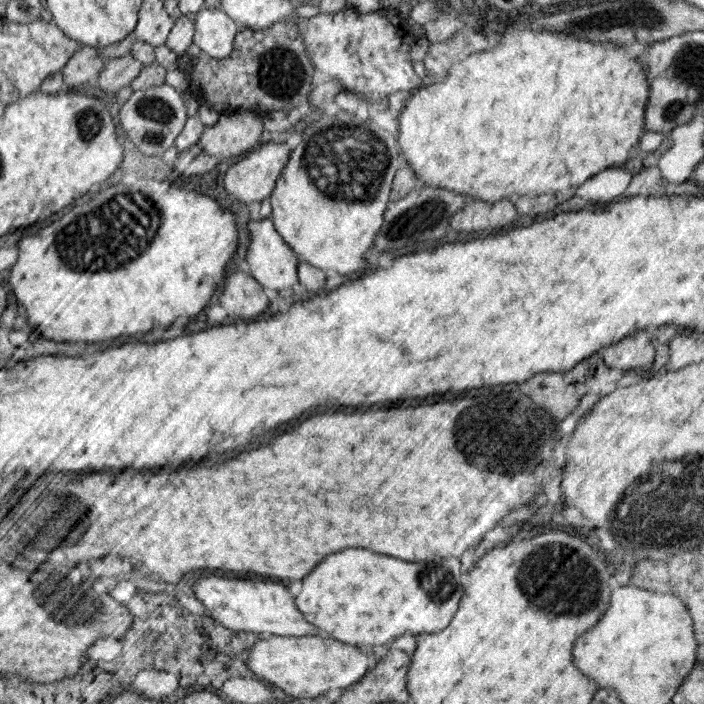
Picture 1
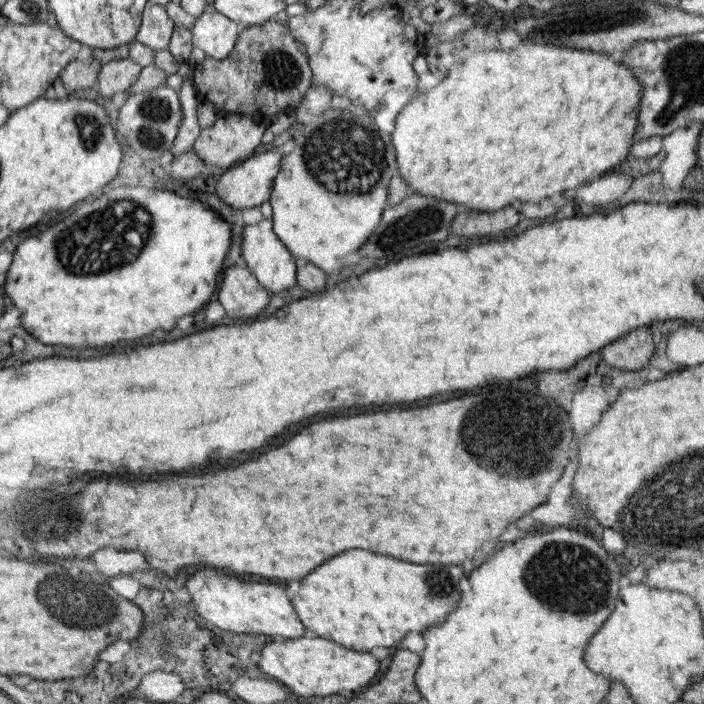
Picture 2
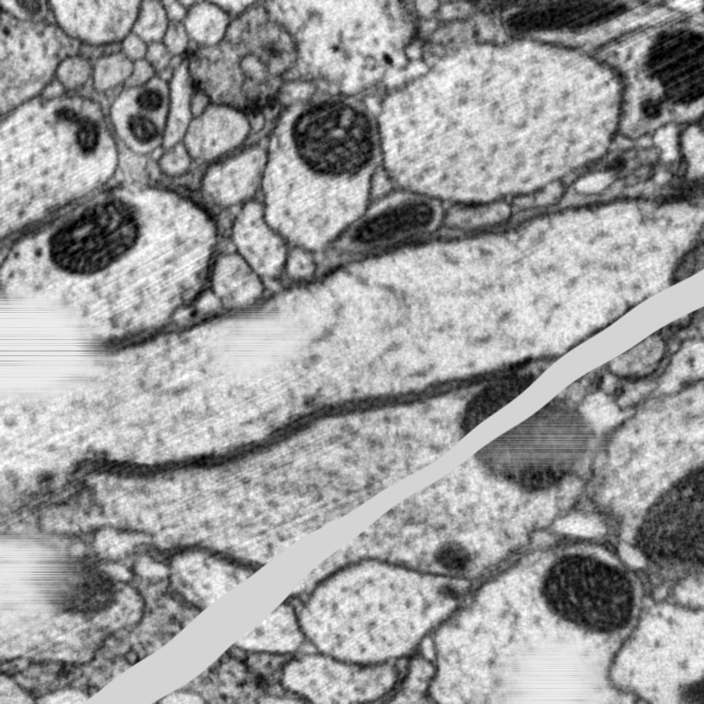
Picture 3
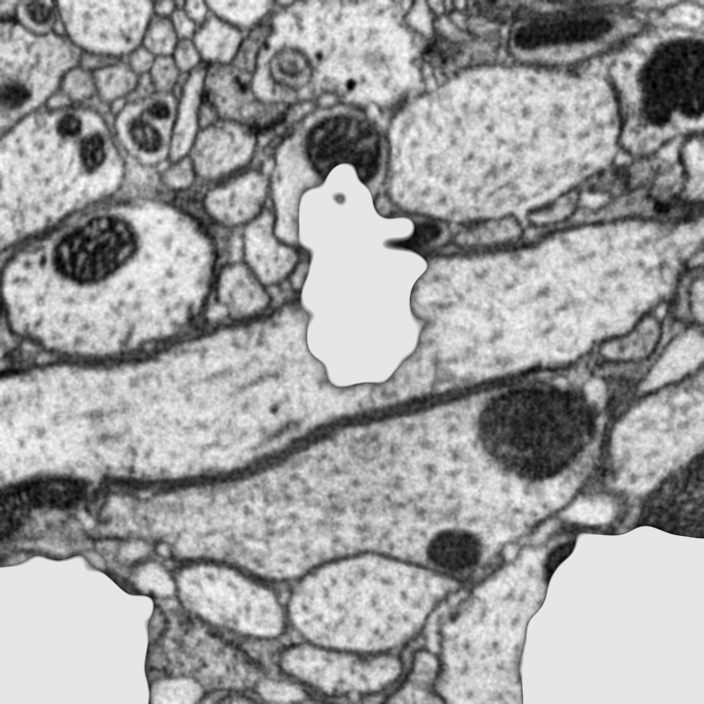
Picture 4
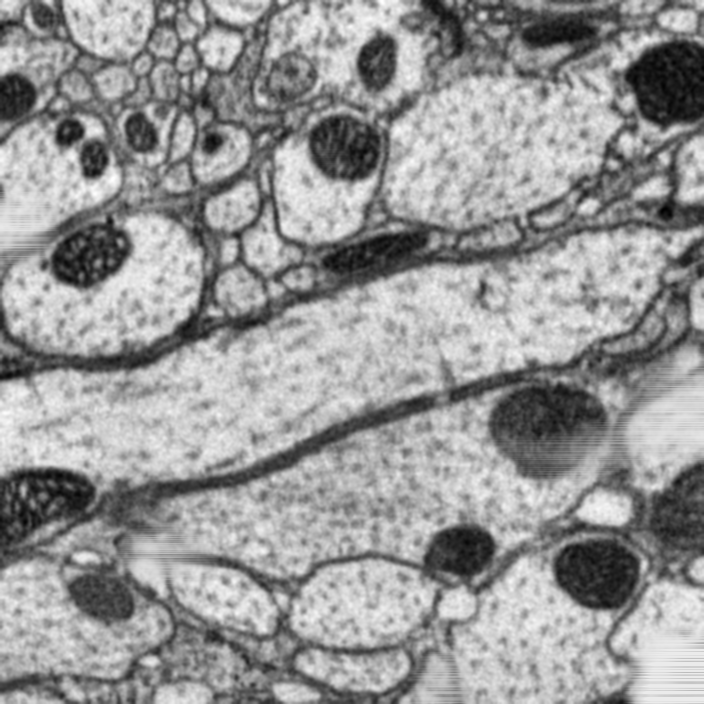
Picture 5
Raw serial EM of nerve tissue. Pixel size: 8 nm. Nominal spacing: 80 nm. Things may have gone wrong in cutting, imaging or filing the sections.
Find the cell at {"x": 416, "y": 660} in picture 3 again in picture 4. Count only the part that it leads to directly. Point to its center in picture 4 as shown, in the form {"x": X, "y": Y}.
{"x": 419, "y": 694}

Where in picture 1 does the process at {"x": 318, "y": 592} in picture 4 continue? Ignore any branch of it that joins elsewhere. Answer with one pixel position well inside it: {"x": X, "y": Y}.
{"x": 361, "y": 598}

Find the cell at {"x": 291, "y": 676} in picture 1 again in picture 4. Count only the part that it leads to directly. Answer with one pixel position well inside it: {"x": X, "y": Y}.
{"x": 335, "y": 673}

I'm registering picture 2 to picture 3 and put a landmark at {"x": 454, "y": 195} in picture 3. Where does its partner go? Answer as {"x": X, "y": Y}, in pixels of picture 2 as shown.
{"x": 463, "y": 208}

